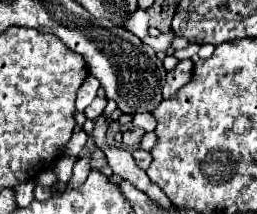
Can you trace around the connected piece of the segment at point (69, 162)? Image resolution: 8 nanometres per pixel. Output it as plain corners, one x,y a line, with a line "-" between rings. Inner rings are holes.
64,155
58,159
58,163
54,165
54,173
58,175
58,181
62,183
68,183
68,179
72,177
72,167
74,163
78,161
80,157
70,157
70,155

